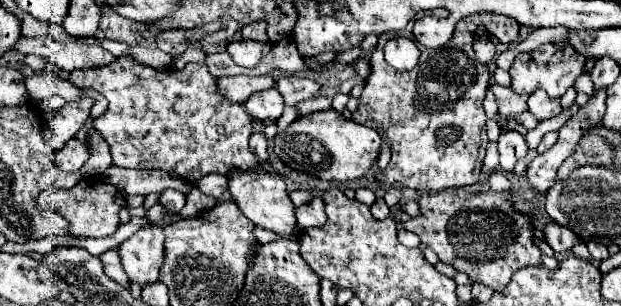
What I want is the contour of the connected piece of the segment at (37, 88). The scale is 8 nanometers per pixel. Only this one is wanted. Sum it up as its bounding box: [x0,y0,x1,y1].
[26,71,86,103]

